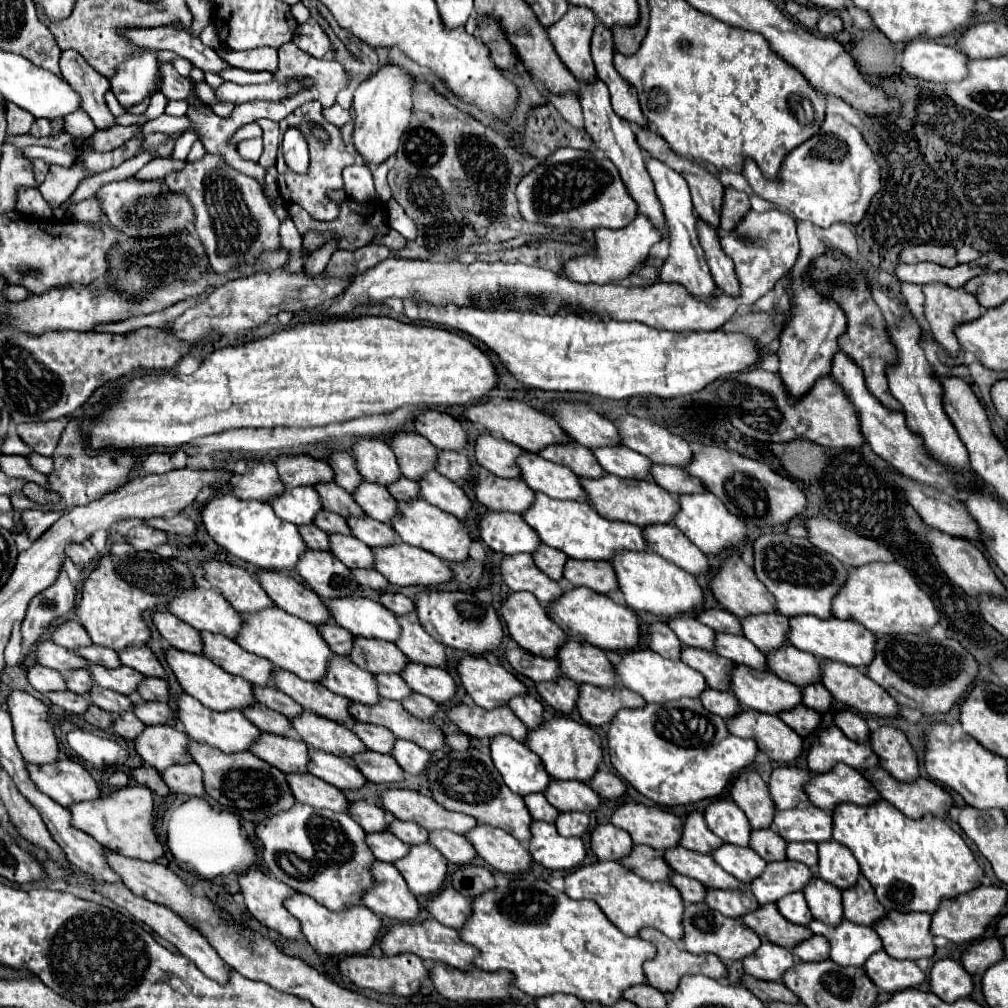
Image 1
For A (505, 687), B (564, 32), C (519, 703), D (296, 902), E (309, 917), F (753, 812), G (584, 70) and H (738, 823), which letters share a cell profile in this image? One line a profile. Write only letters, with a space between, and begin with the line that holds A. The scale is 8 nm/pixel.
A
B G
C
D E
F
H

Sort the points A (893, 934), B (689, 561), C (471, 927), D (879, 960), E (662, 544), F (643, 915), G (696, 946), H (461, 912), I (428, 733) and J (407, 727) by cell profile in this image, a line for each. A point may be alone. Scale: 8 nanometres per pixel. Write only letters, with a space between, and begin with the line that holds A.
A
B E
C
D
F
G
H
I J

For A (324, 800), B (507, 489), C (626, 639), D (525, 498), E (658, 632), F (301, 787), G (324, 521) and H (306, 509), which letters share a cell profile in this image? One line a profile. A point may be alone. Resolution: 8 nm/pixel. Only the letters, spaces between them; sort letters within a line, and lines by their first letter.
A F
B D
C
E
G
H

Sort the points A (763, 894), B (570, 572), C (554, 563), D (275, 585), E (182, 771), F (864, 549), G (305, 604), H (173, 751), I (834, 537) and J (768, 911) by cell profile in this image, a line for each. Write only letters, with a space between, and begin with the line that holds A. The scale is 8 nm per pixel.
A
B
C
D G
E
F I
H
J

